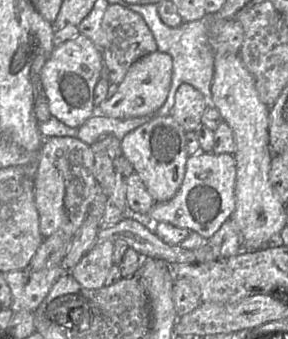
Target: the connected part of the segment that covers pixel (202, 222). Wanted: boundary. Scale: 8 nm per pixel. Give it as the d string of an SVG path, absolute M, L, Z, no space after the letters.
M231 154L191 155L186 161L185 176L176 195L164 203L156 203L147 214L130 212L130 217L147 225L164 221L198 233L204 240L212 237L235 209L236 162Z

